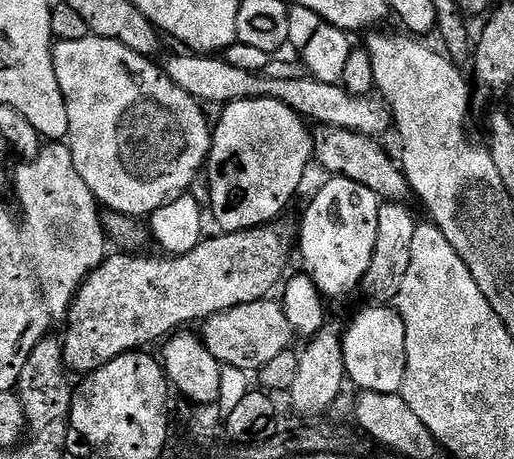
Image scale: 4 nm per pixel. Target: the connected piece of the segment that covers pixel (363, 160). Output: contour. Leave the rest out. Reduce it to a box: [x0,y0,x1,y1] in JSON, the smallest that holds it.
[313,126,410,202]

